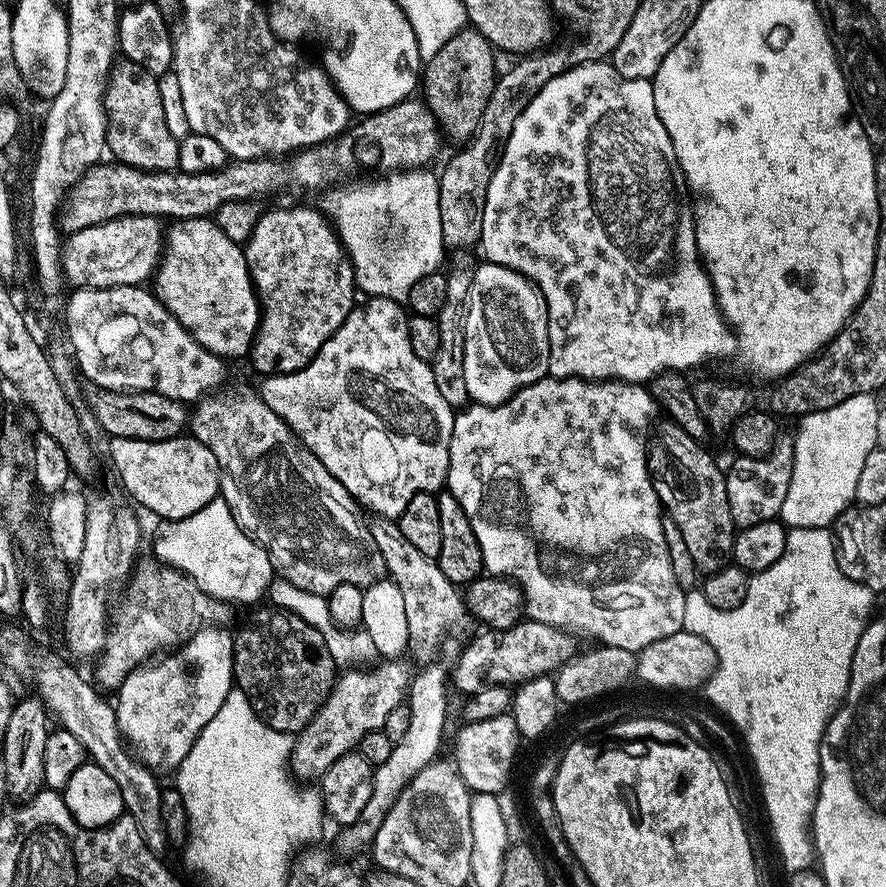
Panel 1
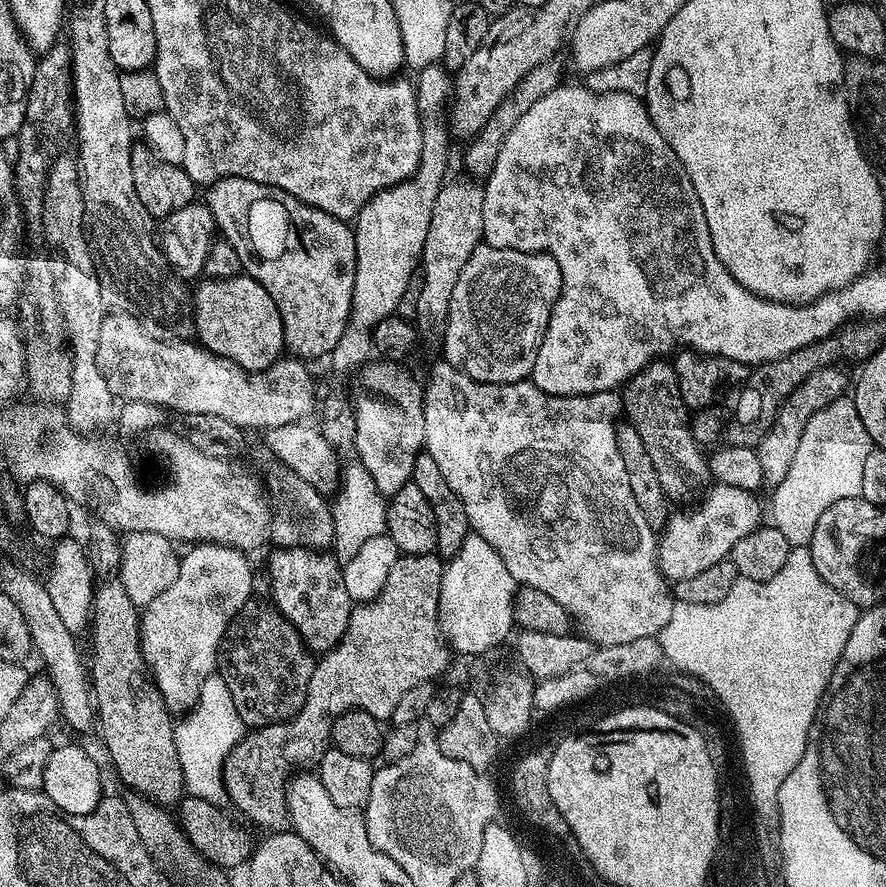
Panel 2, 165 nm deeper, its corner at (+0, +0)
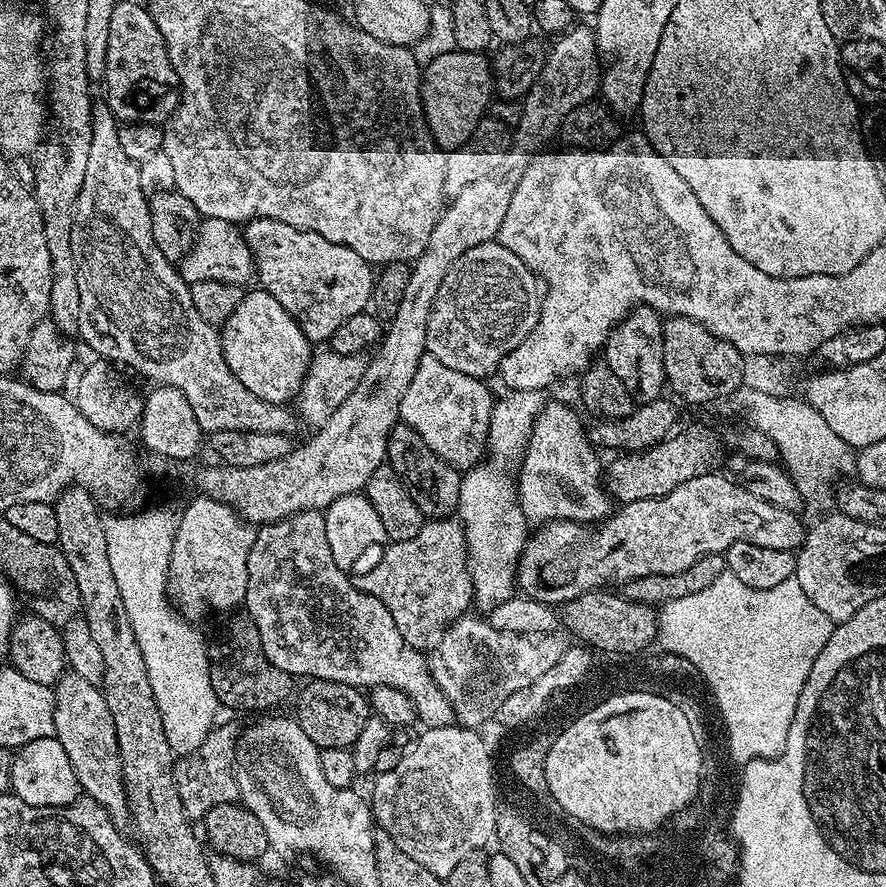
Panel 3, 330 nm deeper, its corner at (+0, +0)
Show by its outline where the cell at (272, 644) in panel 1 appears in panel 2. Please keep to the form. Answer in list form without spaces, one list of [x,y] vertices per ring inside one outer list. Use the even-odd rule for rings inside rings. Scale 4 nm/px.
[[[247,600],[242,610],[238,610],[238,614],[228,624],[226,647],[222,652],[224,681],[226,686],[230,686],[230,694],[234,698],[234,706],[242,722],[252,730],[265,728],[268,724],[276,724],[280,720],[291,720],[296,715],[306,698],[306,690],[310,686],[310,678],[317,662],[317,657],[305,648],[296,627],[277,610],[275,604],[264,600]]]

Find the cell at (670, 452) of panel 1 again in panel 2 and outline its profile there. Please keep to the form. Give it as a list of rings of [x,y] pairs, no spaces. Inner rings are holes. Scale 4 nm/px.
[[[657,358],[638,370],[623,385],[622,412],[627,423],[637,428],[669,501],[684,500],[692,495],[695,497],[701,490],[709,487],[708,461],[705,453],[700,453],[703,452],[702,446],[692,433],[690,410],[682,402],[682,390],[678,390],[675,363]]]

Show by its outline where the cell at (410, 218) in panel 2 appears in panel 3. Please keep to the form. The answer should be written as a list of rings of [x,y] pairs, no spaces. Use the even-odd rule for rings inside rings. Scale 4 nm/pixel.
[[[456,49],[434,58],[423,69],[420,93],[423,96],[424,117],[436,145],[444,151],[464,145],[487,113],[486,106],[494,94],[494,74],[491,61],[485,58],[481,52]]]

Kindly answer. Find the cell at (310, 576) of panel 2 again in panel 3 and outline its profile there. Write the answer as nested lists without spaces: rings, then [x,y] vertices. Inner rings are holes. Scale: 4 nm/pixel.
[[[323,511],[296,512],[273,524],[265,524],[257,531],[250,546],[250,558],[246,560],[246,594],[242,608],[254,622],[266,658],[270,658],[278,670],[289,672],[293,678],[304,676],[342,682],[361,690],[371,690],[379,684],[394,684],[410,698],[417,721],[424,728],[457,723],[450,698],[446,698],[438,682],[434,682],[425,653],[411,648],[402,634],[398,634],[390,610],[386,610],[378,598],[357,588],[353,577],[334,562],[330,542],[326,542]]]

